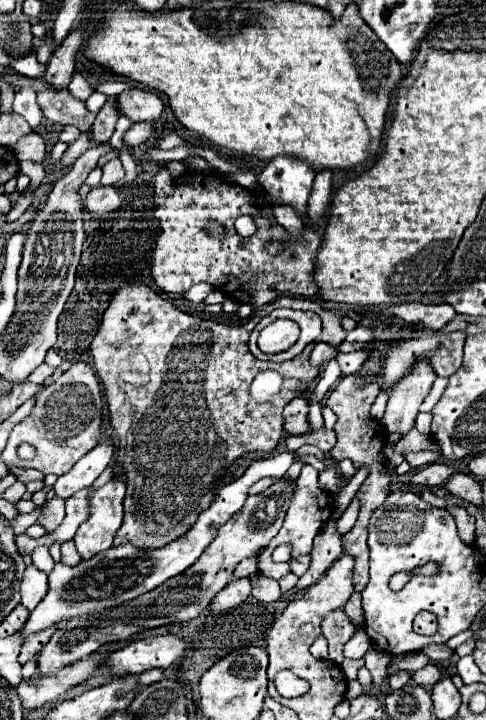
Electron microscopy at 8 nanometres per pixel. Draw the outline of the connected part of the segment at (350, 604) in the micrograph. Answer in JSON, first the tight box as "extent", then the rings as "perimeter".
{"extent":[343,593,363,629],"perimeter":[[[353,593],[351,597],[349,597],[349,601],[347,601],[347,605],[343,607],[343,611],[345,611],[345,615],[351,619],[351,623],[355,625],[355,629],[359,629],[361,627],[361,623],[363,623],[363,607],[361,607],[361,593]]]}

